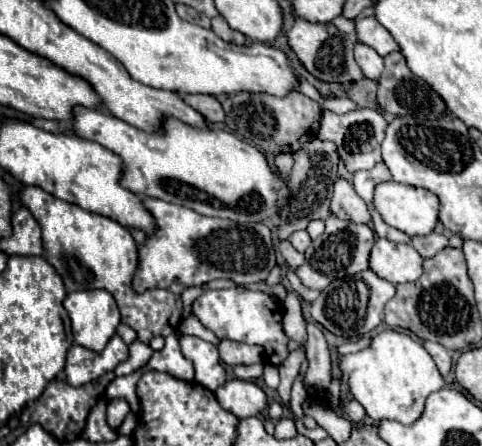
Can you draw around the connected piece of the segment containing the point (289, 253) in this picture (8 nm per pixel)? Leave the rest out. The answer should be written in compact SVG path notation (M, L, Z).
M289 239L281 241L281 243L279 243L279 249L281 249L281 255L283 255L283 259L287 261L287 265L289 265L293 271L295 271L299 265L303 265L305 257L303 257L299 251L295 251L295 249L291 247L291 241L289 241Z

